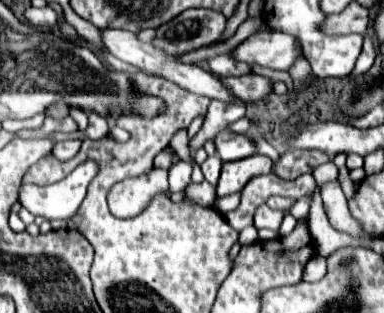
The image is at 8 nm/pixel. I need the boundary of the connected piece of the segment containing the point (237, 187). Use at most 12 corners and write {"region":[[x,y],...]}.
{"region":[[253,154],[225,162],[218,197],[241,192],[259,174],[271,172],[271,158]]}

